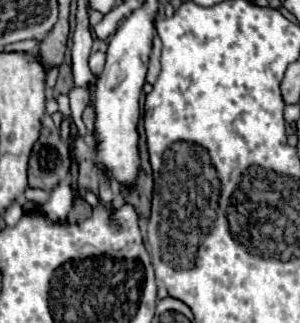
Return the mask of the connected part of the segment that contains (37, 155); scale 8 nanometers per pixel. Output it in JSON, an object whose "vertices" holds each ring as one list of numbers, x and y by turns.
{"vertices":[[50,115,42,119,42,133,30,155,28,185,52,191,62,179,68,177,72,165,70,147,60,139,58,127]]}

